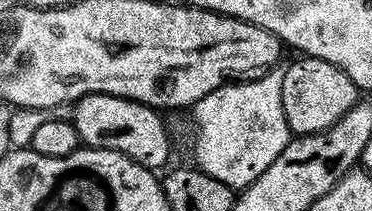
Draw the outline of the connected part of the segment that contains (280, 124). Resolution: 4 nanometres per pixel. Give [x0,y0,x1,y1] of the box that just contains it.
[191,68,292,191]

